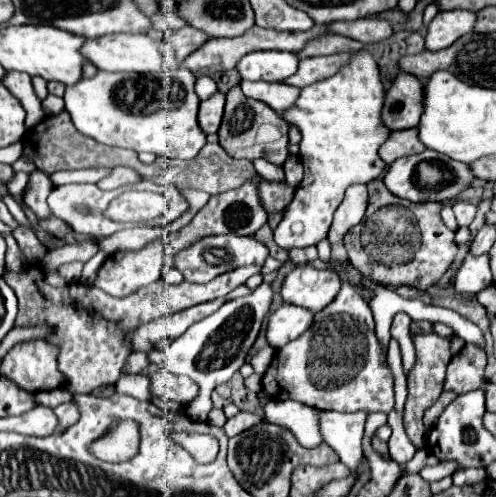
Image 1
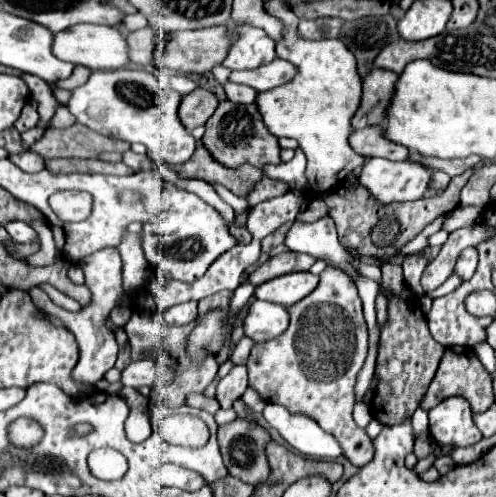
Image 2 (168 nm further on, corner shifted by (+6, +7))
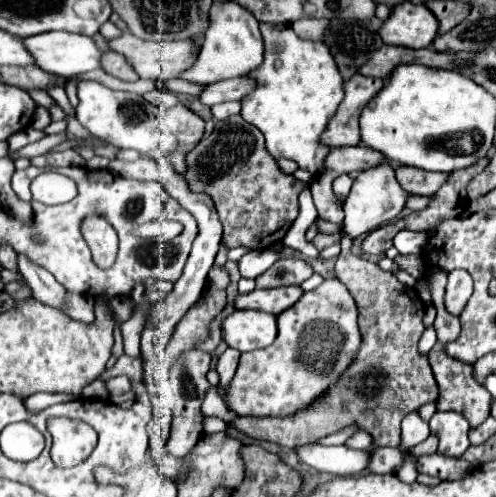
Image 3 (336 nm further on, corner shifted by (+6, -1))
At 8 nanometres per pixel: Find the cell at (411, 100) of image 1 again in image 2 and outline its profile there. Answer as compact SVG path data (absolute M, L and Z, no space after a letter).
M372 68L362 78L362 100L358 112L352 116L352 128L360 130L384 122L384 110L392 98L398 74L390 70Z

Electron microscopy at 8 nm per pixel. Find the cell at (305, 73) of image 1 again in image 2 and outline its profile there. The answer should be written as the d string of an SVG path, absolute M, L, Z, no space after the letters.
M272 60L270 64L262 64L260 68L254 68L254 70L232 72L230 80L234 80L236 84L246 84L250 88L256 88L258 92L264 92L290 82L294 74L296 74L296 68L290 62Z

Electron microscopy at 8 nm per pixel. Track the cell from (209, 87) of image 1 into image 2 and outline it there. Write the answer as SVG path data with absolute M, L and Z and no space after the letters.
M176 74L176 76L170 78L170 86L172 86L180 96L186 96L188 92L192 92L192 90L196 88L196 82L190 80L190 78L186 78L186 76L182 76L182 74Z

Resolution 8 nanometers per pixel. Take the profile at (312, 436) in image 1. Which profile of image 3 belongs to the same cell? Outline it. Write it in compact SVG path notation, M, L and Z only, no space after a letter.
M318 442L296 446L296 456L300 462L312 466L318 472L328 472L334 476L354 476L366 470L368 452L354 450L348 446L324 446Z

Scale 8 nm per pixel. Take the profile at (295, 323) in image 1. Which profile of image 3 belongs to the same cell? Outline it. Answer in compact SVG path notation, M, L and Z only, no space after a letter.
M236 310L222 326L224 342L240 352L266 348L276 340L276 334L276 318L258 310Z

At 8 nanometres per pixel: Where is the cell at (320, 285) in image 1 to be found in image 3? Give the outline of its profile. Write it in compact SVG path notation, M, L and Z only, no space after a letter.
M286 286L286 288L268 288L268 290L252 290L250 294L238 294L236 298L236 308L252 308L252 310L262 310L278 316L280 312L288 310L294 306L304 290L300 286Z

